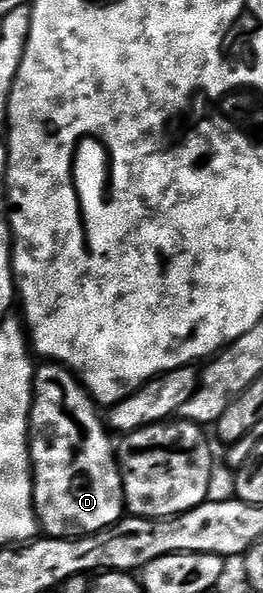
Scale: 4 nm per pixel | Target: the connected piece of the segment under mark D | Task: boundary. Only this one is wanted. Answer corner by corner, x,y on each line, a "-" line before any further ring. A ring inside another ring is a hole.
43,361
34,372
34,403
30,409
30,465
34,476
34,511
38,513
38,525
52,538
83,538
89,534
100,532
112,524
116,524
124,517
124,503
122,501
122,472
116,457
116,446
108,433
107,423
100,415
96,405
86,387
69,368
56,362

